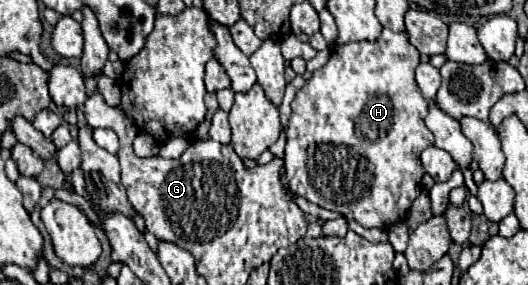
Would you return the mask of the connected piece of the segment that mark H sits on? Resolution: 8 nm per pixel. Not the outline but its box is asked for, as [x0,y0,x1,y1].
[285,28,433,230]

